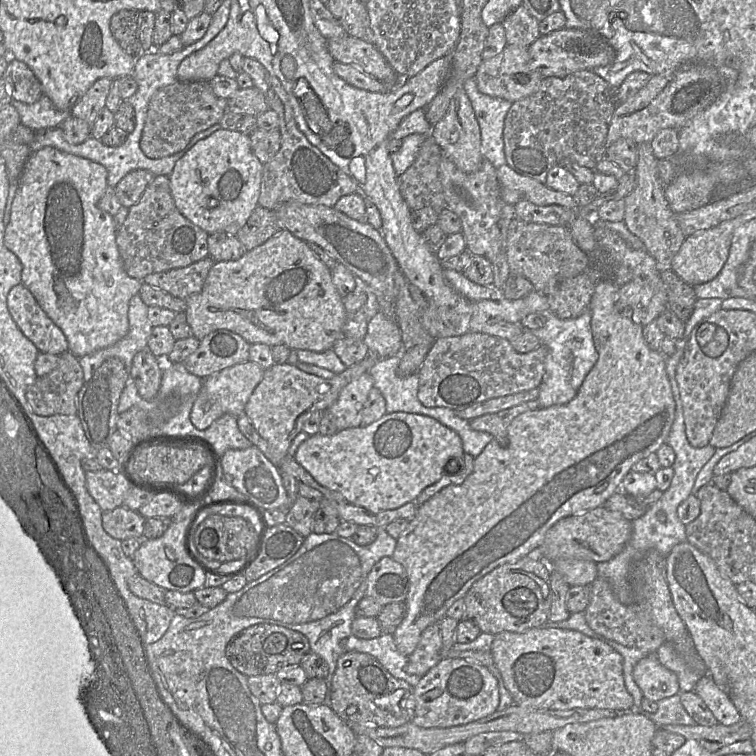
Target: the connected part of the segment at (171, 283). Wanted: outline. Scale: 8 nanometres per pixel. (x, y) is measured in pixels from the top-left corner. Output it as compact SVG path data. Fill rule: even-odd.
M207 256L184 267L148 274L142 281L175 297L186 299L201 291L214 263L214 260Z

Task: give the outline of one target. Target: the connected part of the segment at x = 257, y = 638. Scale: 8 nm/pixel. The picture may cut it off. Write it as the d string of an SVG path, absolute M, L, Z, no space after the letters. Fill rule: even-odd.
M273 624L252 625L233 637L226 646L231 665L246 677L276 674L281 669L299 666L310 652L309 641L303 634Z

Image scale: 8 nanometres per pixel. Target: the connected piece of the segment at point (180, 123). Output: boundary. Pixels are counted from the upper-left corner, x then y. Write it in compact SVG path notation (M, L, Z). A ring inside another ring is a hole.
M177 81L159 89L151 98L140 139L143 153L152 159L162 158L183 150L194 135L220 123L226 113L224 99L219 99L209 81Z

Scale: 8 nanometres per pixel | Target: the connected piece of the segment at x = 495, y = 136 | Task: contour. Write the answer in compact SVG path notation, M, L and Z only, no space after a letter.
M475 76L464 83L481 132L481 152L496 169L507 164L504 125L512 102L494 98L478 90Z

